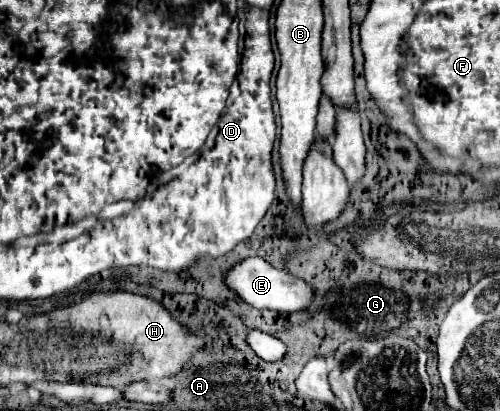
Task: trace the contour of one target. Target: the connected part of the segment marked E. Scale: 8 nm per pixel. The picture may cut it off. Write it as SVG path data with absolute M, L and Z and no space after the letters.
M246 258L222 274L222 282L252 308L270 308L278 312L296 312L312 302L312 288L282 268L274 268L264 258Z

